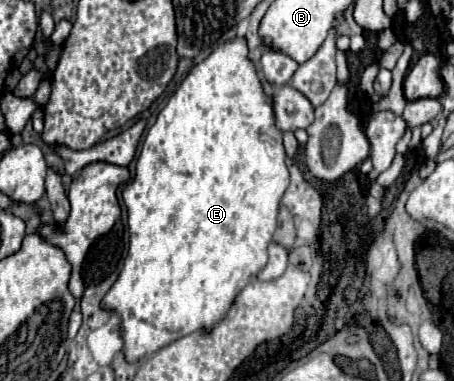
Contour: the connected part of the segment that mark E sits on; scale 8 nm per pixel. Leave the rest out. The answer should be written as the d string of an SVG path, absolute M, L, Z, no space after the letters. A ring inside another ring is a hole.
M235 37L225 43L221 43L207 59L203 59L199 65L195 65L189 75L183 79L179 89L171 95L165 109L157 115L155 125L147 131L147 137L143 141L139 159L137 159L137 175L135 179L123 189L123 201L129 215L129 255L125 259L125 267L115 281L115 285L109 289L101 305L105 309L117 311L121 315L121 327L125 337L125 359L127 361L139 361L147 355L159 351L161 347L169 345L171 341L193 333L199 327L211 327L219 319L225 317L227 309L231 307L237 293L251 281L251 275L257 275L265 261L267 261L267 245L271 243L273 231L277 227L277 211L281 197L285 189L289 187L289 171L285 165L285 149L283 149L283 133L275 125L275 113L273 113L273 97L265 95L259 73L255 63L249 59L249 47L245 37Z

